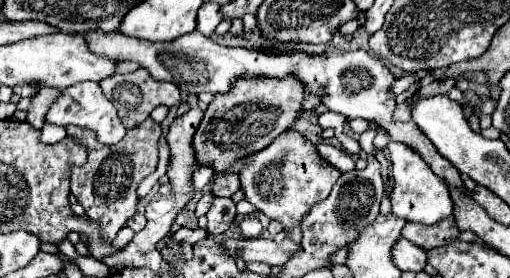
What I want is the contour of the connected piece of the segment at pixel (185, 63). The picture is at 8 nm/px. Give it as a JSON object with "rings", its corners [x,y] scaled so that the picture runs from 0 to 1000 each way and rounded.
{"rings":[[[180,108],[161,122],[173,173],[192,194],[208,201],[220,216],[259,216],[275,245],[290,252],[302,288],[325,288],[341,295],[353,309],[357,331],[451,331],[459,317],[459,295],[471,281],[561,281],[576,273],[584,281],[604,338],[620,338],[627,367],[682,432],[690,424],[714,424],[714,432],[733,432],[749,460],[761,468],[769,504],[788,511],[808,525],[812,540],[824,547],[824,561],[835,576],[835,590],[847,604],[847,619],[878,669],[898,669],[906,676],[902,619],[859,554],[859,540],[831,496],[824,460],[812,439],[792,439],[792,460],[776,460],[776,439],[769,432],[769,403],[776,381],[776,360],[765,331],[773,273],[765,252],[753,237],[745,209],[725,201],[718,180],[667,180],[655,165],[643,165],[627,194],[608,194],[608,187],[549,187],[549,194],[529,194],[514,180],[486,180],[486,173],[455,173],[455,165],[431,165],[416,137],[396,129],[392,115],[373,115],[361,122],[337,151],[290,151],[290,144],[271,144],[243,129],[235,115],[200,115],[200,108]]]}

